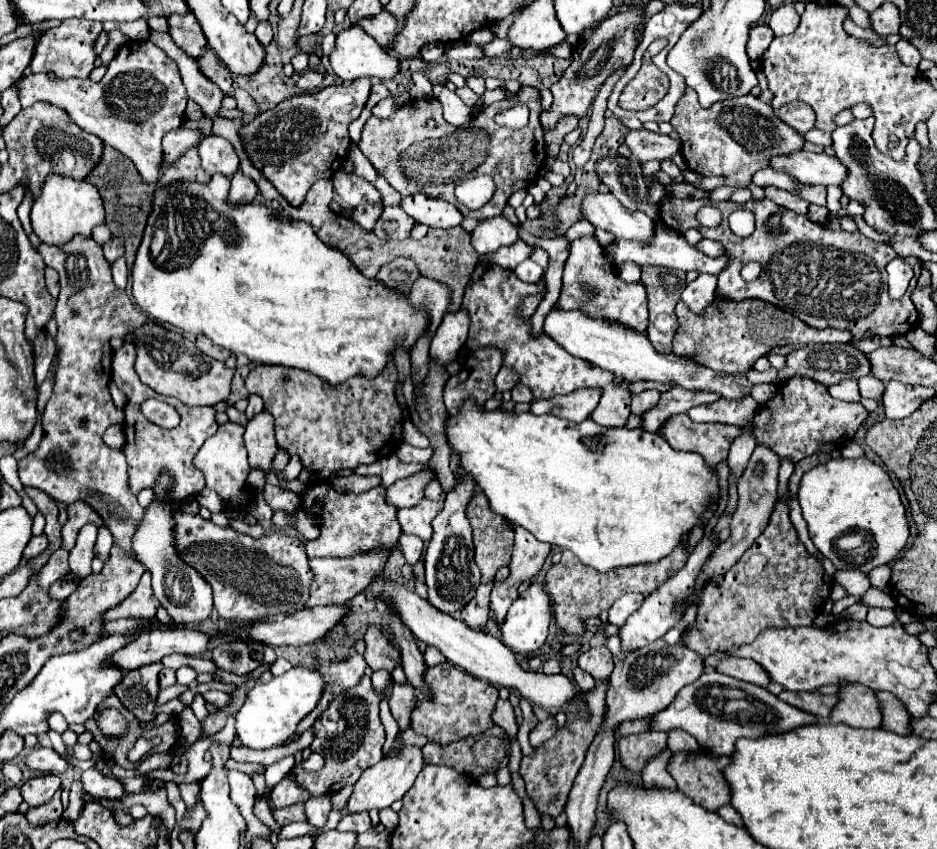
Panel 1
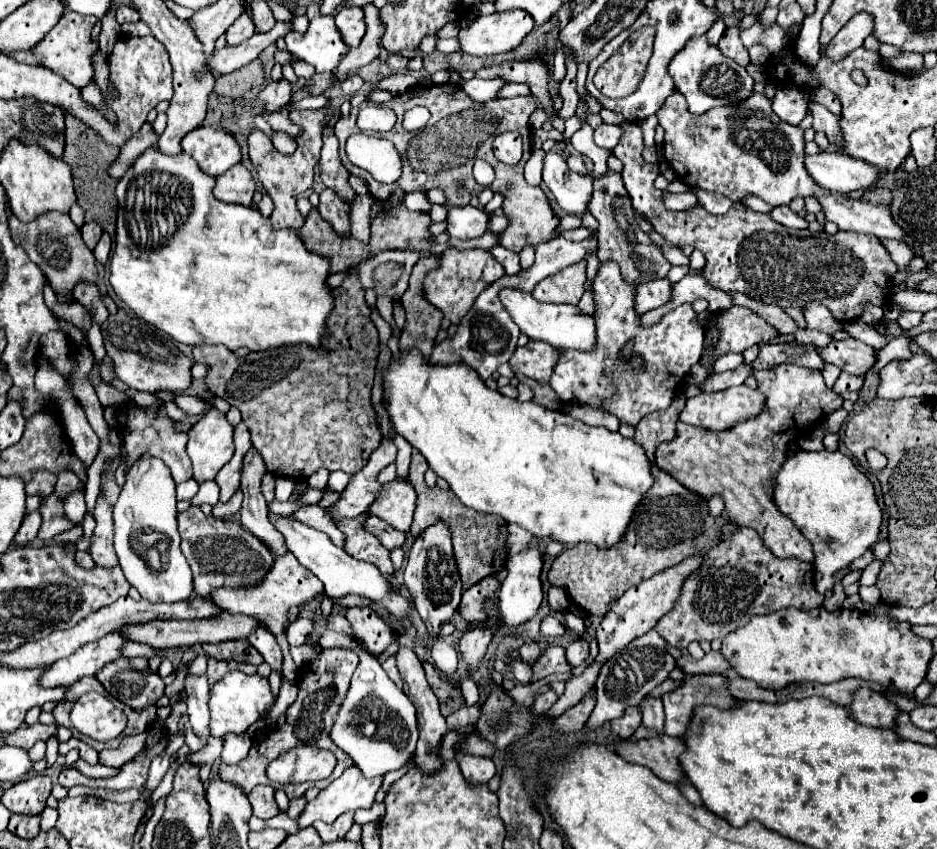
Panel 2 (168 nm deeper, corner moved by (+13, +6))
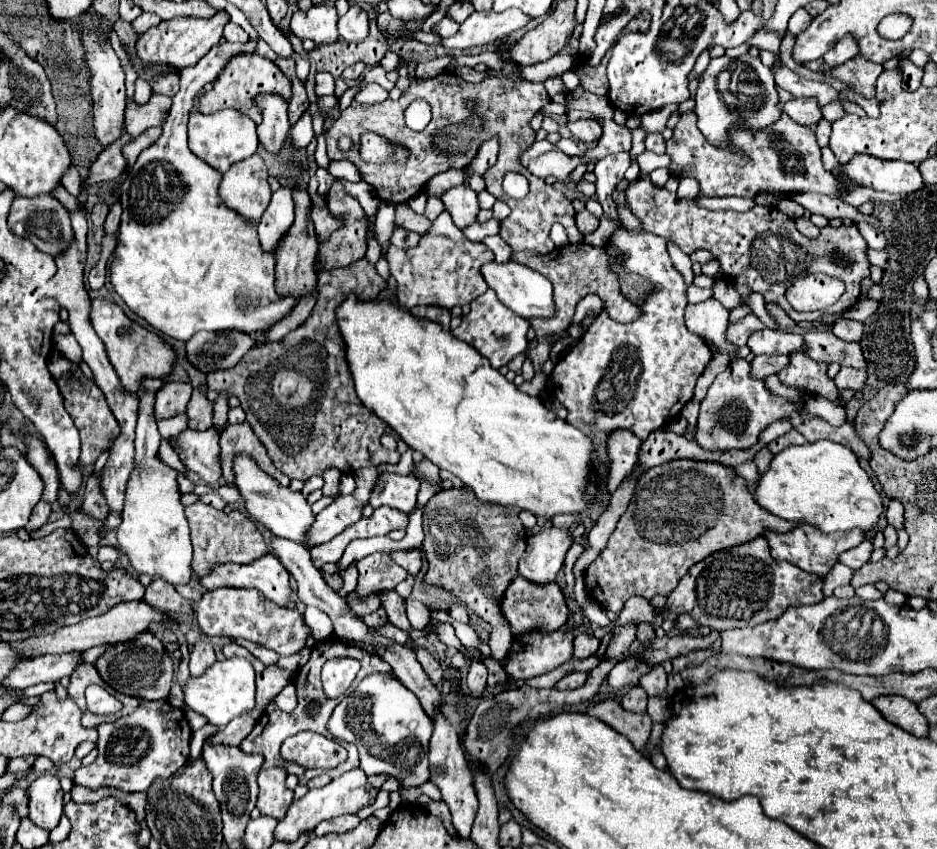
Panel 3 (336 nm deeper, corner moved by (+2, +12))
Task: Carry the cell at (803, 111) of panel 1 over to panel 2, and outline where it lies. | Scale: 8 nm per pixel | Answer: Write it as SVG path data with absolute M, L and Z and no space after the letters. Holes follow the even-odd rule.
M779 86L775 98L773 98L773 110L775 114L797 126L803 116L807 114L807 104L809 104L809 94L805 90L797 90L797 88L783 88Z

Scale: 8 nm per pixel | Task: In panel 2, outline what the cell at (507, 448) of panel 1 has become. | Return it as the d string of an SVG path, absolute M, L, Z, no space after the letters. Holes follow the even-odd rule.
M411 350L407 356L399 356L399 360L391 360L391 366L385 374L385 396L389 400L389 418L391 424L395 426L395 430L405 436L429 462L429 468L435 470L443 480L449 482L451 490L459 496L459 500L477 510L477 512L485 512L485 514L499 514L501 518L505 518L507 522L519 524L521 528L529 530L533 536L537 538L551 538L557 540L565 546L575 546L581 542L587 544L595 544L599 548L611 548L615 544L619 544L619 540L623 540L623 534L627 532L627 524L631 524L637 506L643 502L643 498L647 496L647 492L653 488L655 484L655 476L653 476L653 464L645 454L645 448L641 444L637 444L633 438L625 438L619 432L611 432L607 428L593 428L583 424L581 420L571 418L569 414L563 412L555 412L555 410L547 410L535 402L517 402L513 398L505 398L501 396L497 390L489 390L483 380L475 374L475 370L467 368L465 364L449 364L449 366L431 366L419 350Z

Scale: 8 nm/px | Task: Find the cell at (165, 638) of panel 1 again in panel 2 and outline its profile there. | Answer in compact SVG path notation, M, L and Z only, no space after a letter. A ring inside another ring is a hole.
M113 632L103 636L97 642L89 642L79 652L57 660L41 678L41 684L45 688L55 686L69 686L85 676L95 676L105 664L123 658L123 644L127 644L127 636L121 632Z

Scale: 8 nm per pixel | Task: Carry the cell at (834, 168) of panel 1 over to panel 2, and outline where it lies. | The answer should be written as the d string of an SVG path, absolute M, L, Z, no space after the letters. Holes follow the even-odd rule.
M839 152L807 154L805 164L807 172L821 188L843 194L867 188L879 178L879 168Z

